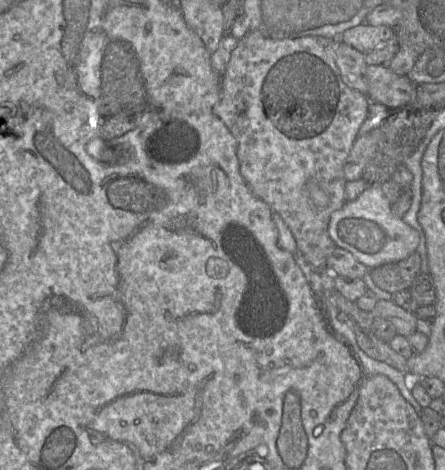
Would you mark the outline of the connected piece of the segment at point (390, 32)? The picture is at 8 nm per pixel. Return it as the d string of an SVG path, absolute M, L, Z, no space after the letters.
M363 22L347 29L338 39L366 54L379 45L394 41L394 29L386 25L373 26Z

